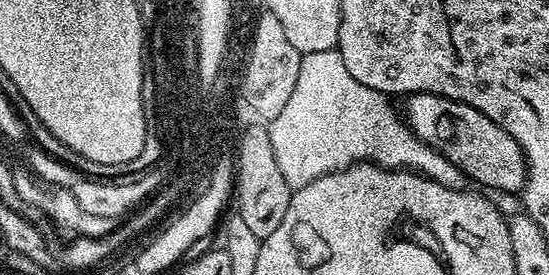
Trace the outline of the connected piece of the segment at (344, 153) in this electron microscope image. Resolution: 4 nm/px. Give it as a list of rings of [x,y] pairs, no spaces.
[[[337,48],[327,51],[315,51],[302,56],[299,63],[299,77],[295,79],[295,89],[291,91],[291,99],[287,99],[283,111],[268,122],[269,146],[275,155],[275,163],[279,167],[279,175],[289,184],[290,190],[296,191],[307,187],[315,179],[336,169],[346,169],[349,165],[368,163],[382,165],[385,169],[408,169],[411,173],[431,179],[448,189],[465,189],[467,178],[455,163],[451,163],[439,151],[435,151],[427,143],[423,143],[410,131],[405,118],[392,105],[390,98],[384,93],[363,87],[359,79],[351,76],[343,63],[343,55]]]

